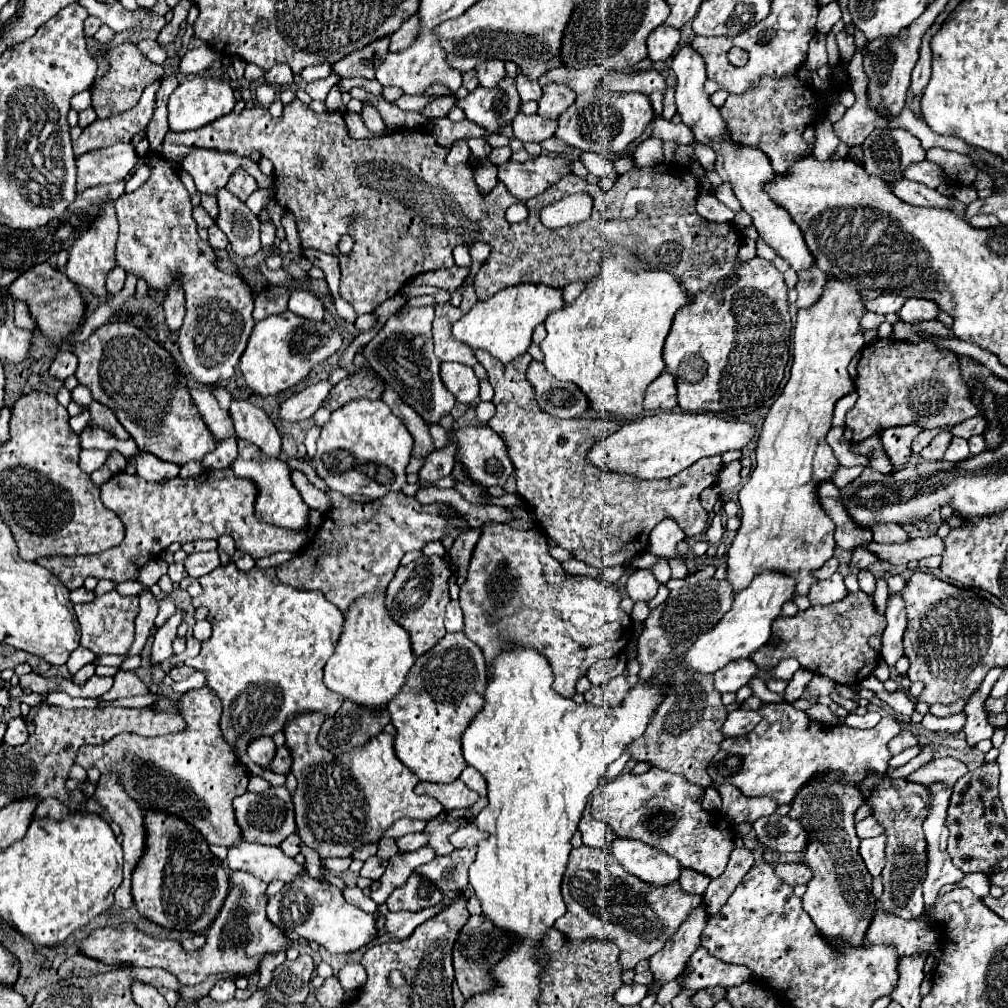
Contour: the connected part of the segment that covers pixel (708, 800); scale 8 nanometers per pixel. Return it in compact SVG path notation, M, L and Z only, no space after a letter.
M708 787L705 790L704 798L702 800L702 807L707 811L720 810L722 800L718 791L714 787Z

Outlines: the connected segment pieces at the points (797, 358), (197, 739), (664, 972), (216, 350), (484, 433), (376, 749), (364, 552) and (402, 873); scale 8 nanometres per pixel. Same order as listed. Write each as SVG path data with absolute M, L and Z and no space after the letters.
M828 274L828 282L824 286L822 296L810 308L798 310L796 326L794 326L794 364L790 370L790 380L784 386L780 398L772 404L756 448L756 468L750 474L750 480L738 492L738 504L742 508L742 526L732 542L728 552L728 582L734 586L738 594L744 590L752 578L764 570L780 570L796 578L796 594L806 596L806 590L818 582L812 572L820 568L836 548L834 542L834 522L822 510L818 502L818 482L826 482L834 478L838 470L838 460L832 454L832 448L826 442L826 434L832 428L834 404L854 390L854 382L848 376L848 364L856 352L862 350L862 326L860 318L864 316L864 298L854 290L854 286L846 286L838 282L832 274Z
M208 686L202 690L190 690L180 700L162 696L158 698L156 708L176 710L174 702L180 704L178 712L186 720L184 732L156 738L122 732L102 746L82 746L76 764L82 768L98 768L100 772L118 772L122 786L142 810L160 810L186 818L204 834L208 844L230 848L234 842L242 842L232 800L246 792L246 766L230 754L230 746L226 746L226 740L222 738L218 728L222 704Z
M704 906L690 912L688 920L680 926L678 934L674 934L674 938L668 940L666 946L650 958L654 984L664 986L666 982L676 980L684 972L690 954L694 954L694 950L700 946L700 934L708 922L706 918L708 916L704 912Z
M152 150L146 152L146 162L150 164L148 180L134 192L118 198L116 202L116 214L120 222L120 234L116 242L116 262L126 272L132 272L138 278L144 278L156 290L168 288L174 278L182 280L184 292L186 292L186 318L178 336L182 358L190 374L200 384L216 384L216 382L228 380L234 374L236 364L242 352L246 350L250 332L254 328L252 292L240 274L226 274L216 268L214 250L210 250L210 244L196 234L190 194L182 186L178 172L172 170L172 166L158 152L152 152Z
M430 424L430 434L432 434L432 440L434 440L434 446L440 448L440 450L446 448L446 444L450 444L454 440L456 460L462 462L462 466L466 466L466 474L470 474L470 478L474 478L474 482L478 482L478 484L504 486L504 482L508 480L508 476L514 470L502 438L498 438L498 434L490 426L464 426L460 430L448 432L442 426Z
M312 712L302 714L296 720L286 722L284 736L286 736L286 748L292 756L292 768L290 772L296 776L298 786L292 794L294 810L296 810L296 826L298 836L302 838L302 844L308 848L314 848L322 858L328 856L352 856L352 850L360 848L362 844L380 840L382 832L390 828L392 822L400 818L418 818L418 820L432 820L436 818L444 808L436 798L430 796L418 796L414 794L414 786L418 782L418 776L414 776L394 754L394 738L386 732L376 734L366 742L366 746L356 746L344 756L334 756L326 748L318 744L318 732L322 722L326 720L324 714Z
M336 492L328 494L334 506L326 514L322 528L316 538L302 548L300 558L278 566L278 578L296 588L320 590L342 612L346 612L348 606L364 592L384 592L388 582L394 578L402 556L412 550L422 550L428 542L440 540L448 526L444 516L448 510L446 504L422 506L416 498L400 492L386 494L386 498L368 504L352 502Z
M422 846L420 850L416 850L414 854L396 854L390 862L388 862L388 868L384 872L384 876L380 878L380 888L374 890L370 894L370 898L376 902L376 904L384 904L388 894L402 886L406 882L406 878L422 864L430 862L432 858L436 856L436 852L428 846Z

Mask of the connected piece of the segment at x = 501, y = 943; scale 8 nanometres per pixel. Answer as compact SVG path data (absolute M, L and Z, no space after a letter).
M480 914L480 916L468 918L468 922L462 926L458 940L454 944L454 950L452 950L456 984L458 984L460 992L464 994L464 998L472 998L474 994L482 994L492 988L490 970L504 958L506 952L510 952L510 948L514 944L516 944L514 934L506 934L506 932L498 930L498 926L494 926L486 916Z

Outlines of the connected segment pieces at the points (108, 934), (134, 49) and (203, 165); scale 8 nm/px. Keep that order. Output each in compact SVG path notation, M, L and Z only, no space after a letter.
M232 872L232 890L226 896L226 902L216 918L216 922L212 924L210 932L208 932L208 940L202 946L202 950L194 950L194 952L186 952L182 950L182 944L178 940L158 940L152 938L144 932L140 932L134 924L120 924L120 926L104 926L104 928L94 928L82 942L78 942L78 950L80 954L100 960L104 964L110 966L122 966L122 964L130 964L130 966L148 966L148 968L162 968L168 970L170 974L176 976L176 980L180 984L200 984L208 978L208 974L216 974L216 972L230 972L230 974L252 974L258 972L258 962L262 960L264 954L268 952L276 952L276 950L288 950L292 946L292 940L288 940L268 918L266 918L266 884L262 880L258 880L256 876L248 874L248 872Z
M126 42L126 44L120 44L120 46L112 48L108 58L110 58L108 72L100 80L96 80L94 86L92 86L92 108L96 110L98 118L102 119L118 114L116 112L133 108L140 100L142 90L148 84L162 80L164 72L166 72L164 66L158 66L158 64L150 62L144 54L140 54L138 46L132 44L132 42Z
M194 148L182 162L182 170L186 170L194 178L196 190L208 196L216 196L216 192L226 186L228 178L236 168L244 168L248 174L252 174L262 188L272 186L272 178L264 176L258 170L258 164L252 162L250 158L238 158L238 156L234 158L234 154Z

